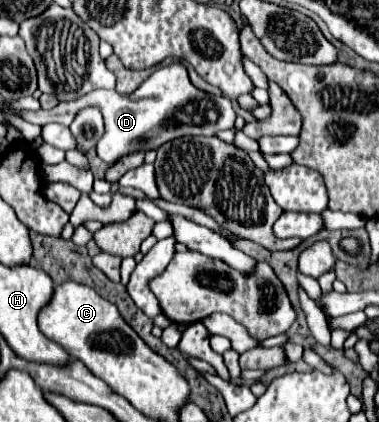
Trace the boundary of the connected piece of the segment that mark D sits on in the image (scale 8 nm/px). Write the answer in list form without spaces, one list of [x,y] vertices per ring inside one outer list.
[[[173,63],[169,67],[157,69],[135,93],[119,95],[117,91],[95,89],[75,101],[63,101],[57,107],[45,111],[23,113],[23,119],[35,125],[47,123],[61,123],[71,125],[77,111],[83,107],[97,107],[101,109],[105,121],[105,135],[97,145],[97,155],[107,163],[115,165],[121,157],[137,153],[137,151],[151,151],[159,149],[163,143],[173,141],[185,135],[213,135],[223,129],[231,129],[235,123],[235,109],[227,97],[215,97],[201,89],[197,89],[185,71],[183,65]]]

